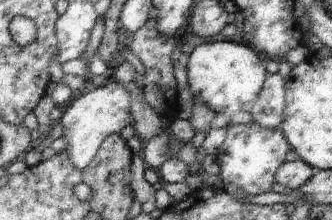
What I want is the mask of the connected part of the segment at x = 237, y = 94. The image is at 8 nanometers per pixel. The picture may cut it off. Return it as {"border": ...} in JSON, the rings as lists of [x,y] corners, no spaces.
{"border":[[[214,41],[195,48],[189,59],[189,78],[195,99],[207,103],[216,113],[224,112],[228,117],[240,111],[251,111],[267,84],[269,76],[266,58],[246,41]]]}

